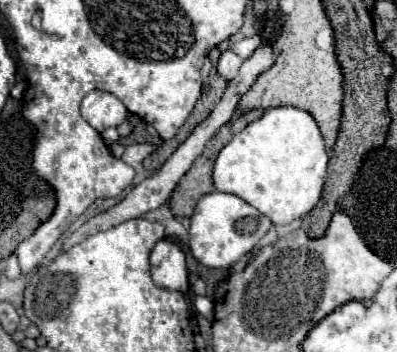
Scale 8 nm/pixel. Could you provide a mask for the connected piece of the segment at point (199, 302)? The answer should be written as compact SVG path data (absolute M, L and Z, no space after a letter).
M195 296L194 306L199 314L212 320L214 318L214 301L207 296Z

